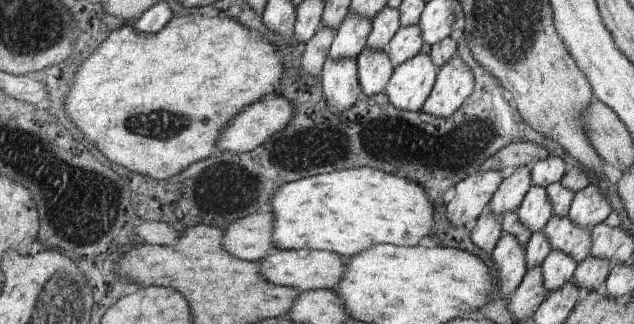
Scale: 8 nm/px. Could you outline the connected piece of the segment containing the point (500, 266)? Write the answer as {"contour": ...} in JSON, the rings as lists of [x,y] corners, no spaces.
{"contour":[[[502,234],[492,250],[493,264],[497,270],[497,287],[503,299],[509,299],[527,272],[525,255],[527,250],[519,246],[513,234]]]}

